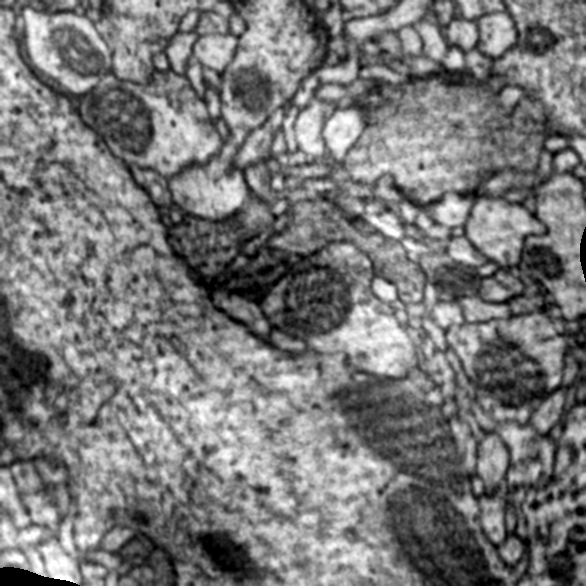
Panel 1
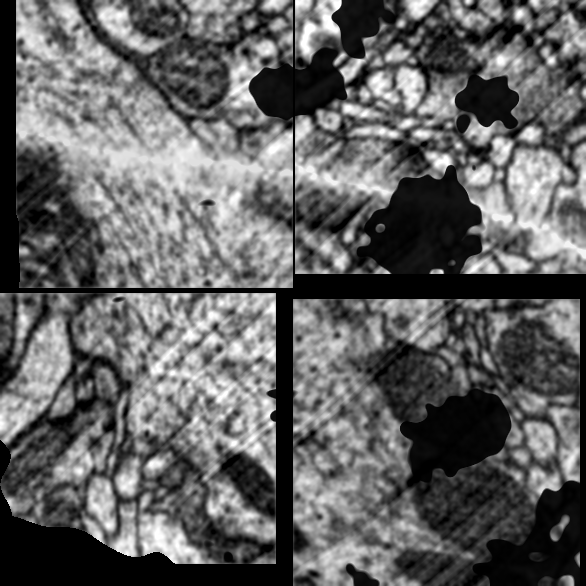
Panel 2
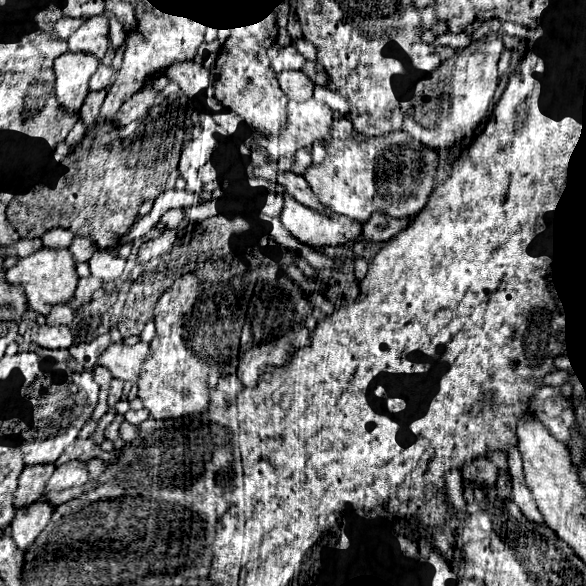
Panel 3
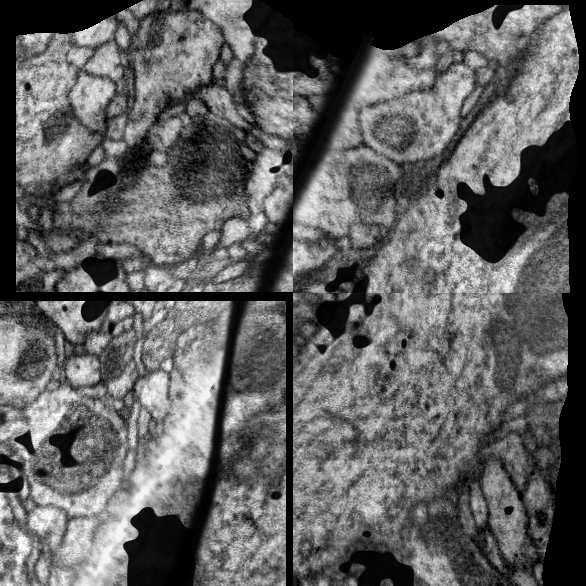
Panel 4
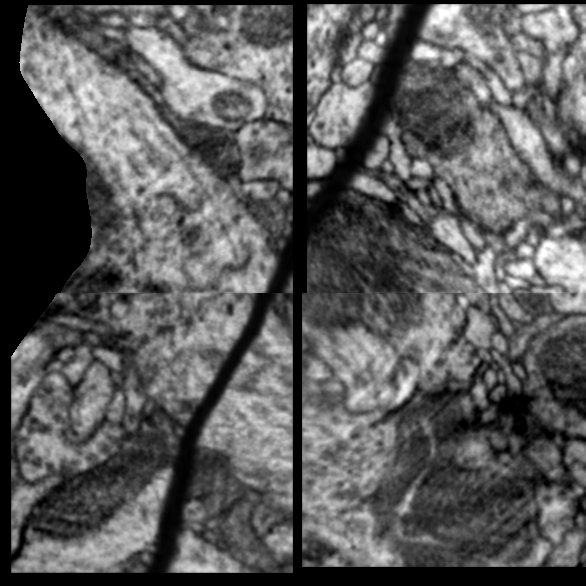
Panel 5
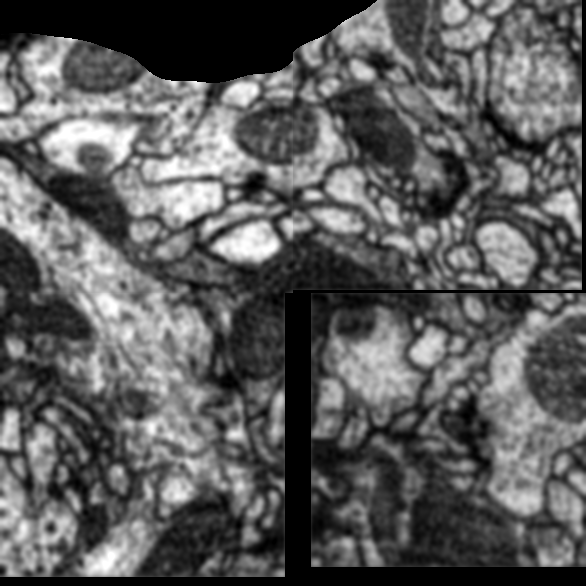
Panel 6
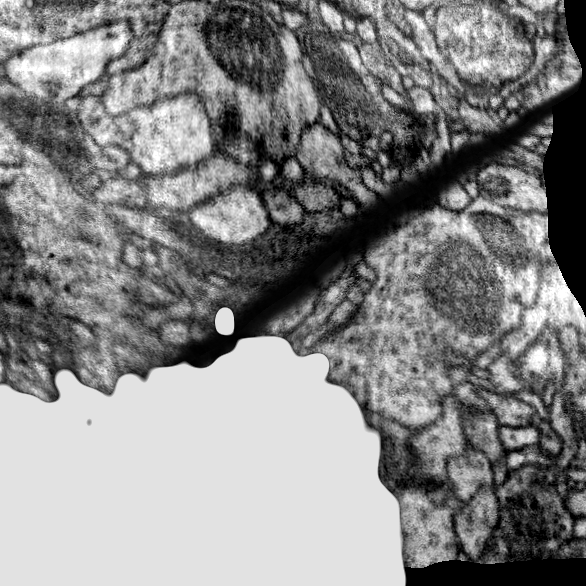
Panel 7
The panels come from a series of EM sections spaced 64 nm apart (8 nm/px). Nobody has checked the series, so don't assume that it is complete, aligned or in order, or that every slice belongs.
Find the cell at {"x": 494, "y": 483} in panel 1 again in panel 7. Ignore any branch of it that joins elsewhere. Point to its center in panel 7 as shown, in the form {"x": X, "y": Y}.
{"x": 511, "y": 413}

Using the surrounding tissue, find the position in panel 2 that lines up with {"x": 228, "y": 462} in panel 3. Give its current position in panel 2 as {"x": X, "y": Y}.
{"x": 369, "y": 401}

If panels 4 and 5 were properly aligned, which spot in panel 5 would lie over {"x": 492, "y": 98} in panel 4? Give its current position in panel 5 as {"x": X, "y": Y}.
{"x": 112, "y": 54}

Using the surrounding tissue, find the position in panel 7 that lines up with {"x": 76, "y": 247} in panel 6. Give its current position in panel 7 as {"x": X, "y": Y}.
{"x": 17, "y": 166}

